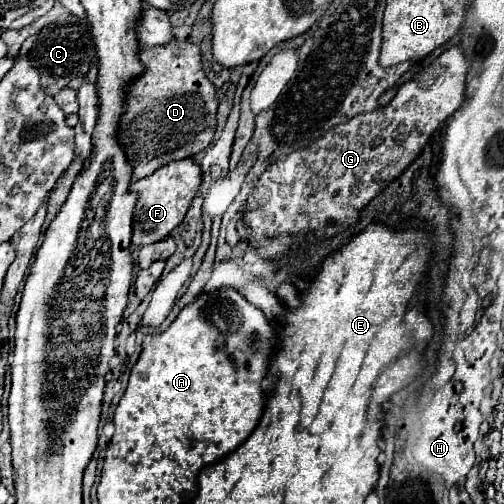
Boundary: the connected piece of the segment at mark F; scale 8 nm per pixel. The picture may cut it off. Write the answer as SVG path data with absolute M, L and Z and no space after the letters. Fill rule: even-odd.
M184 158L180 162L170 162L158 168L154 174L132 182L130 192L138 194L138 202L134 208L134 222L132 222L134 226L132 246L142 248L170 236L170 232L184 220L200 184L202 184L202 168L190 158Z

